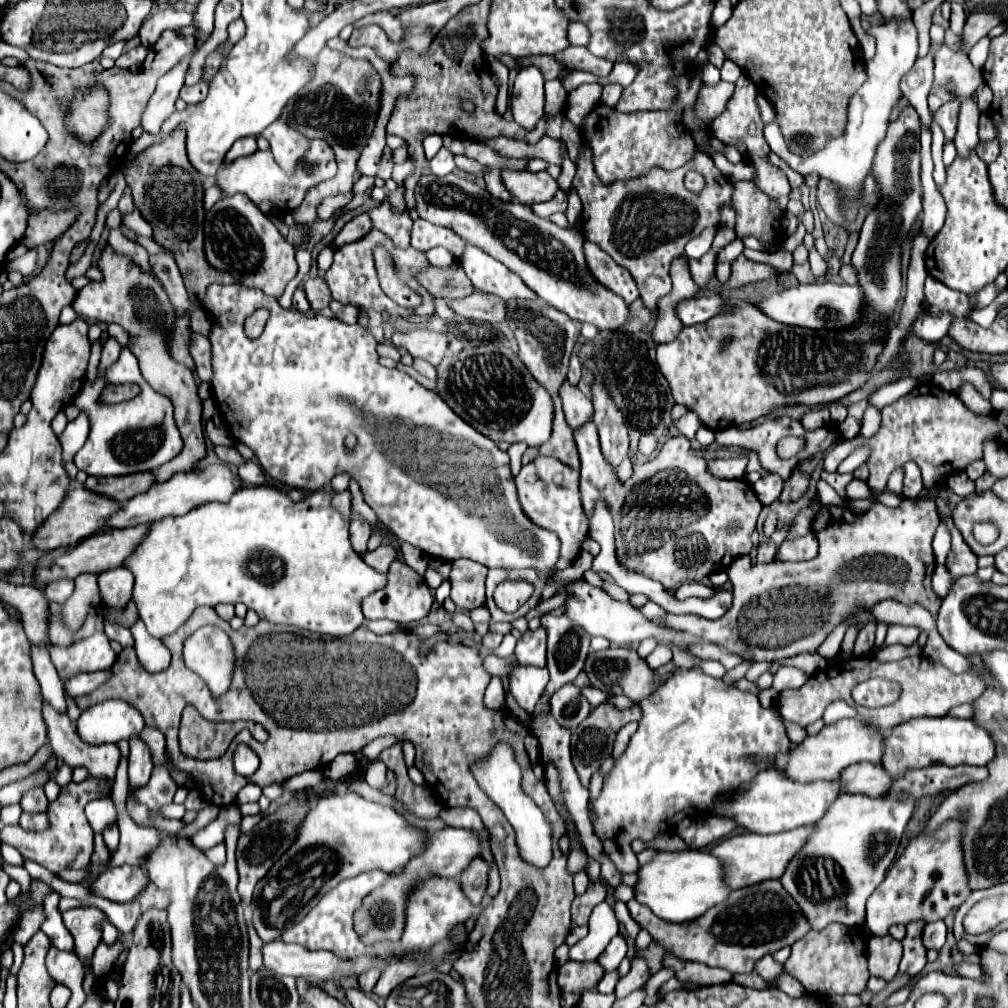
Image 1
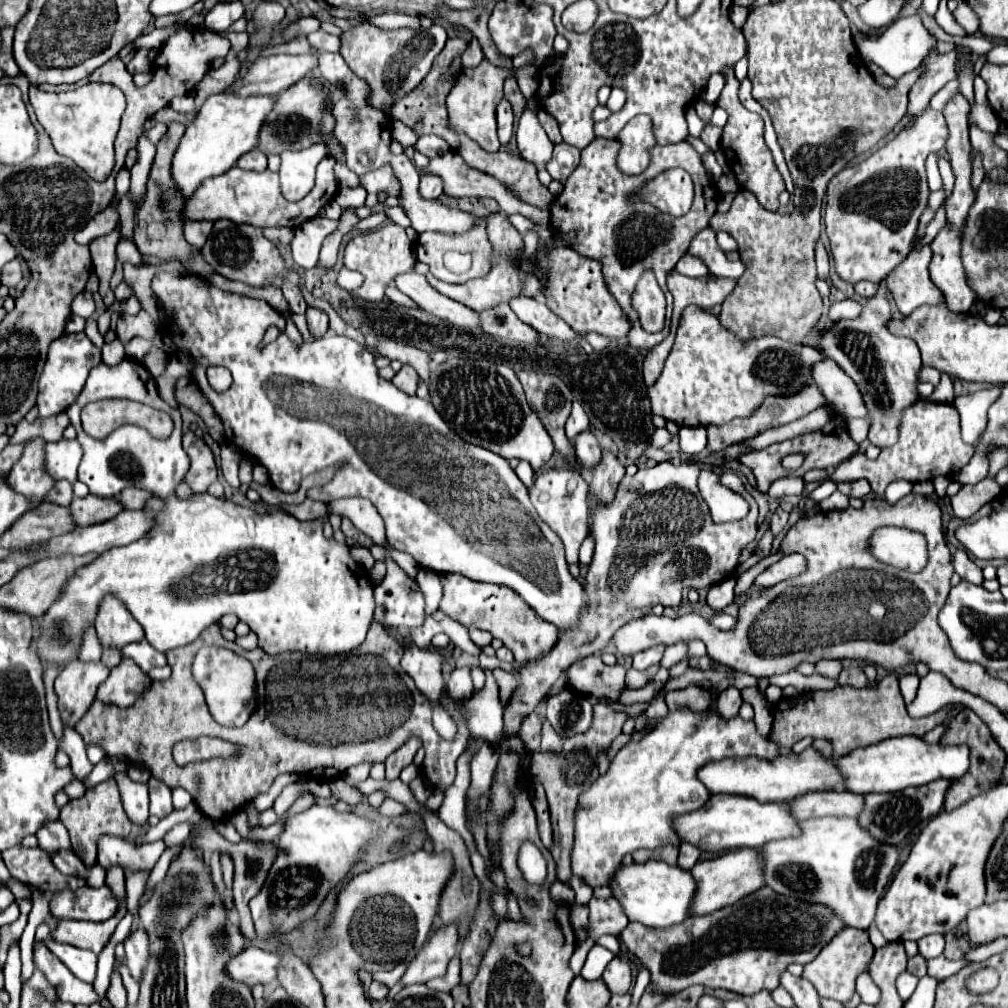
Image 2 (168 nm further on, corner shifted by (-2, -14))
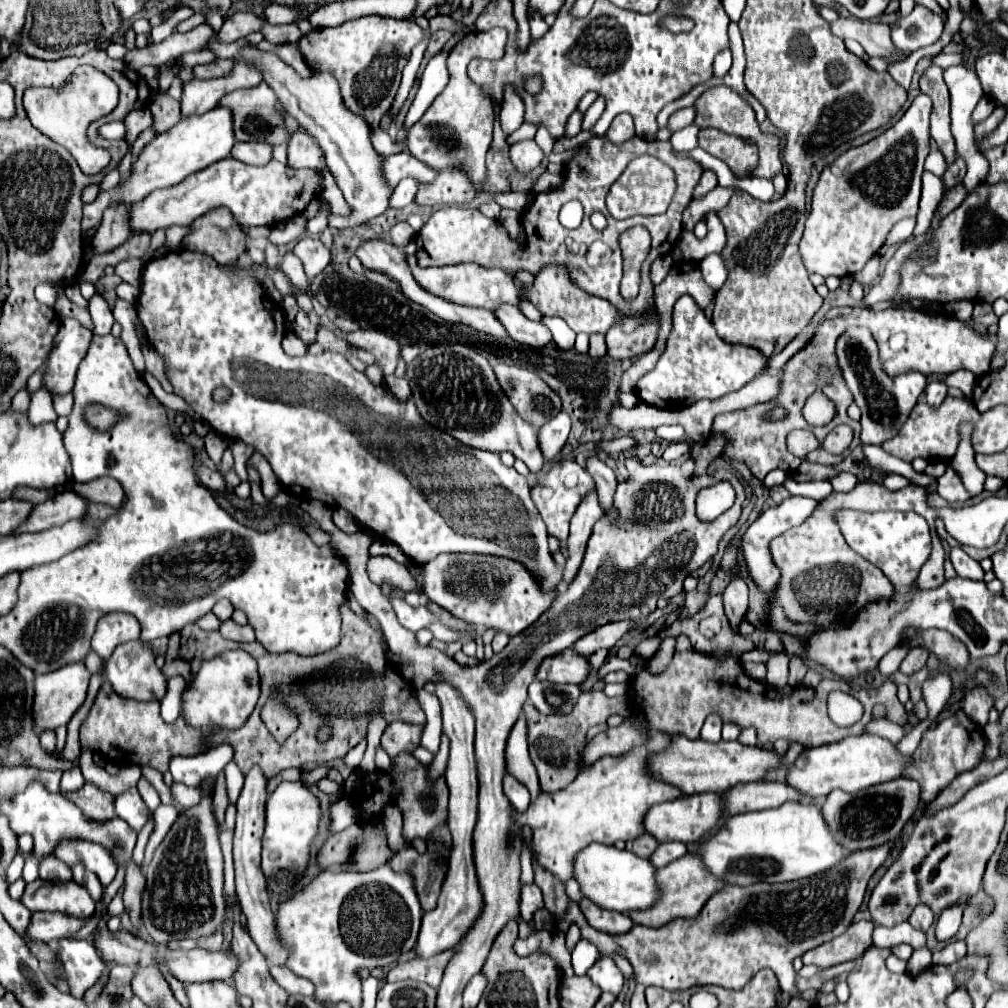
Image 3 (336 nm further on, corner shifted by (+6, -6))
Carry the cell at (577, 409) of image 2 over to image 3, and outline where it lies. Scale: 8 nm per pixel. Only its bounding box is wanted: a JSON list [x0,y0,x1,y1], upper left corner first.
[538,412,570,462]

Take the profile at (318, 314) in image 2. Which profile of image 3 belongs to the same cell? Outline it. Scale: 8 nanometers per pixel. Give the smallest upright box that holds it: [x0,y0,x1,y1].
[294,310,318,346]

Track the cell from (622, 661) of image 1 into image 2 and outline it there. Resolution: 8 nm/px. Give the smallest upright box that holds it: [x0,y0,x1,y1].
[568,656,626,702]

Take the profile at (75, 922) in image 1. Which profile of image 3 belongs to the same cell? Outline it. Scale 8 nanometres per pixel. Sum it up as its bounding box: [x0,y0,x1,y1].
[24,912,86,942]

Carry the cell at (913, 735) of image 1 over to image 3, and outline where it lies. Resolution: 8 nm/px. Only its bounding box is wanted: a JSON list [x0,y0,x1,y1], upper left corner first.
[786,734,912,800]

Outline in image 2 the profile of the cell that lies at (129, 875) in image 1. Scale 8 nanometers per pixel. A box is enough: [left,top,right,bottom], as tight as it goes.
[50,886,122,922]

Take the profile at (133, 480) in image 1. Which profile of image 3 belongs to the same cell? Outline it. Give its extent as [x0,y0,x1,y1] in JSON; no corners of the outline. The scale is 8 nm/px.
[14,490,88,534]

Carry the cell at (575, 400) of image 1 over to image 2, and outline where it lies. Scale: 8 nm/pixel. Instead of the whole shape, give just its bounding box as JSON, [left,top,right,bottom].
[574,430,600,468]

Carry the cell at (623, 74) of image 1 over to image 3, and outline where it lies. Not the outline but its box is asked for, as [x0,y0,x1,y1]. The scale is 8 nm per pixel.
[582,98,604,130]

